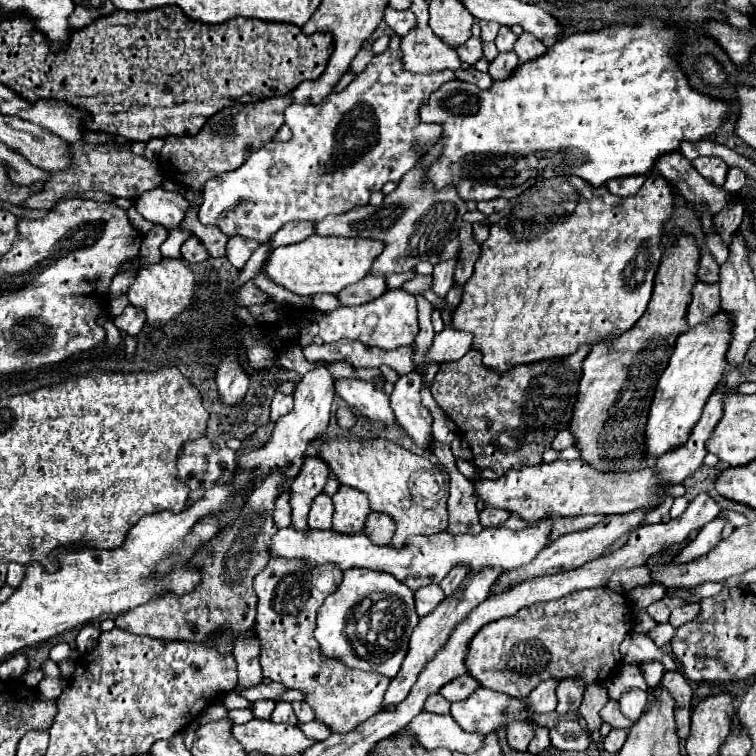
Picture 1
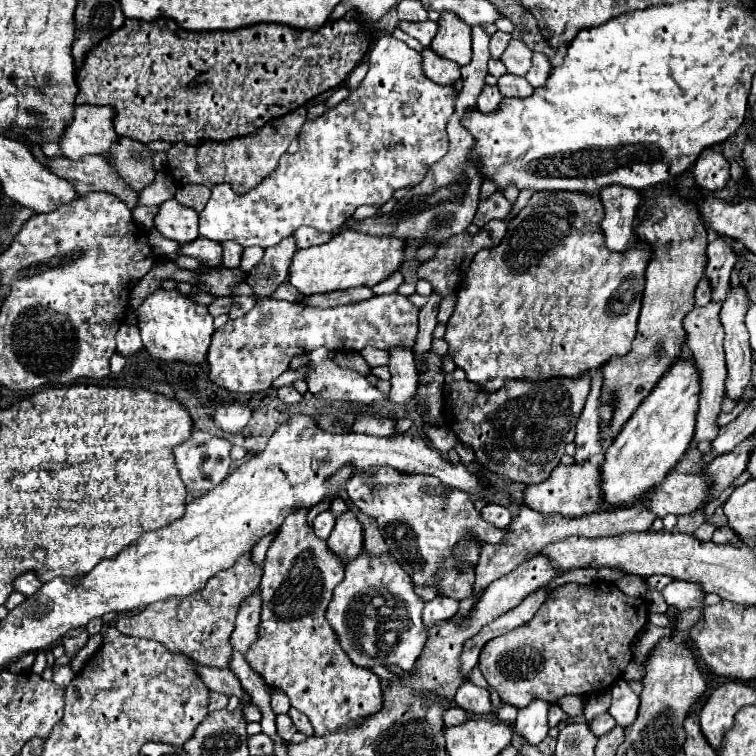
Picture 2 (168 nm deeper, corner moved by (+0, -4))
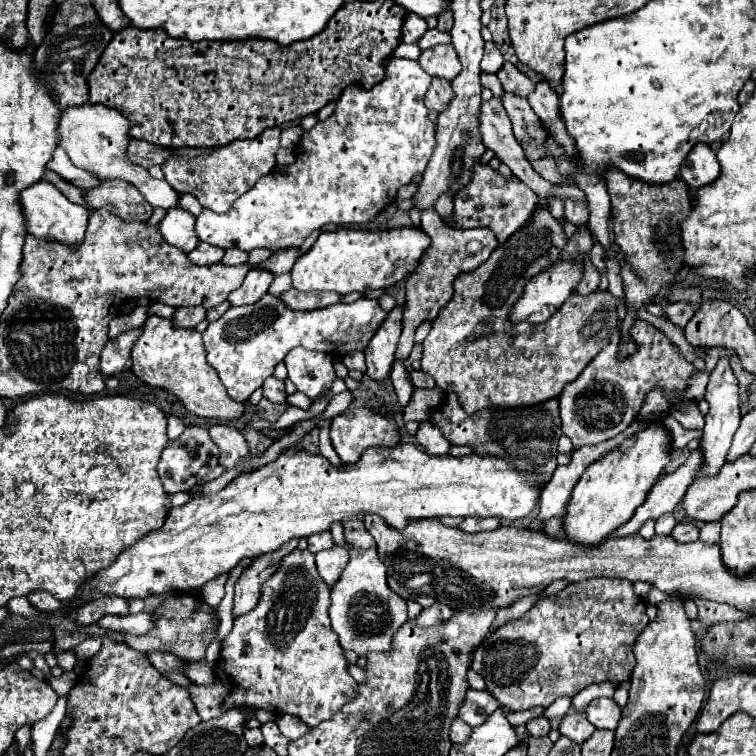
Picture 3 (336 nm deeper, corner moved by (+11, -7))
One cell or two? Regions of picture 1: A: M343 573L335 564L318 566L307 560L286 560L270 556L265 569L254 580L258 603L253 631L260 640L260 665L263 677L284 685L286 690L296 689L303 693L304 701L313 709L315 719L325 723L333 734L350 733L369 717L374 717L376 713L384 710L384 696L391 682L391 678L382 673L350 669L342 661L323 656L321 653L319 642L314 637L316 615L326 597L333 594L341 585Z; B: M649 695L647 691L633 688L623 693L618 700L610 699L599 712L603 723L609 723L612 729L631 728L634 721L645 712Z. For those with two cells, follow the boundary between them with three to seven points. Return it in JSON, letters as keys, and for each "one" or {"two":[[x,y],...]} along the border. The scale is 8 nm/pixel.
{"A":"one","B":{"two":[[618,700],[619,710],[632,722]]}}

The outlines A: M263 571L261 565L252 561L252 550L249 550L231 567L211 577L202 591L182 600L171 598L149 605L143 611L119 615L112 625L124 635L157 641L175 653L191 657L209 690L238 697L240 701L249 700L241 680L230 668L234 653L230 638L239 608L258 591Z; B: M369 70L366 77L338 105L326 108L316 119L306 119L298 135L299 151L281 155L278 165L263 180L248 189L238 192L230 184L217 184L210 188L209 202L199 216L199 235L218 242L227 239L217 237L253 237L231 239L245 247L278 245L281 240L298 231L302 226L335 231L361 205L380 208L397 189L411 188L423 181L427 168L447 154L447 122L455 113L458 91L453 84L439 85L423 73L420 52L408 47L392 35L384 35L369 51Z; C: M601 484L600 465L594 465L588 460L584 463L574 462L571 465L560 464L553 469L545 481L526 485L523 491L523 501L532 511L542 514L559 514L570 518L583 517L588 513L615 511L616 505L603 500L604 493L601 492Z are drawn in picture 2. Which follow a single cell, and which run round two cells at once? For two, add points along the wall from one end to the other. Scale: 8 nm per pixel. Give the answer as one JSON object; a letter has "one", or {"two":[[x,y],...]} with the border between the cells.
{"A":{"two":[[197,664],[214,668],[229,668]]},"B":"one","C":"one"}

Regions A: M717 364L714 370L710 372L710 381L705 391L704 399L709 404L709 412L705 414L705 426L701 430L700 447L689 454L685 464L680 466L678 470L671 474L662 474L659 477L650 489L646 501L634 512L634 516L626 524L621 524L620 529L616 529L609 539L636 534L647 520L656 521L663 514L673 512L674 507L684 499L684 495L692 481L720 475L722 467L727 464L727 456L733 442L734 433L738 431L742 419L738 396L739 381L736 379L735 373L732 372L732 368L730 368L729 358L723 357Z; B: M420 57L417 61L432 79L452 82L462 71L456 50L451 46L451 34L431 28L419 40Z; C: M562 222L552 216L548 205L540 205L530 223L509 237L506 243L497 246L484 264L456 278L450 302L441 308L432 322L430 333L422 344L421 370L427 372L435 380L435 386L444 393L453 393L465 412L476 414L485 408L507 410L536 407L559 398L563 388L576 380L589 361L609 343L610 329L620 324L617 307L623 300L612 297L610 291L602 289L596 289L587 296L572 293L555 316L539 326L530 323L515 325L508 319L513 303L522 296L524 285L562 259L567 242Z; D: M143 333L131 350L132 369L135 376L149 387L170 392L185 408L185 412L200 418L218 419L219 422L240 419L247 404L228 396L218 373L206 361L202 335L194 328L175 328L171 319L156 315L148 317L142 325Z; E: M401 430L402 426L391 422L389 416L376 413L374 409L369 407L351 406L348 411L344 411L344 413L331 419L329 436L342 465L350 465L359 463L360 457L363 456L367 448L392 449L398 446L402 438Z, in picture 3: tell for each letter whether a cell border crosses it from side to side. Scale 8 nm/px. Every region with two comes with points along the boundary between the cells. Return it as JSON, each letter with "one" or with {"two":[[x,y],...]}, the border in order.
{"A":{"two":[[700,446],[700,465],[696,473],[697,478]]},"B":{"two":[[450,44],[442,43],[421,51]]},"C":"one","D":"one","E":"one"}

